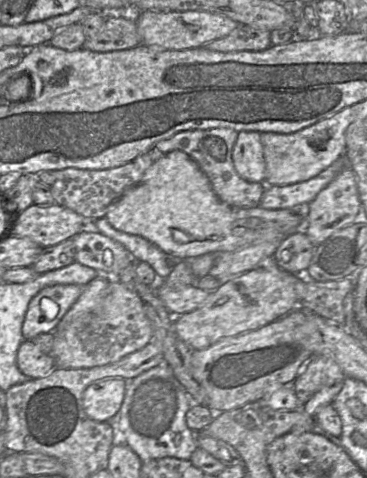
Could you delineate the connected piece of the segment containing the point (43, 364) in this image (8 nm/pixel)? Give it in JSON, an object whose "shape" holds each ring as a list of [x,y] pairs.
{"shape":[[[23,340],[17,353],[19,370],[30,377],[46,377],[55,368],[55,361],[50,354],[44,353],[32,340]]]}

